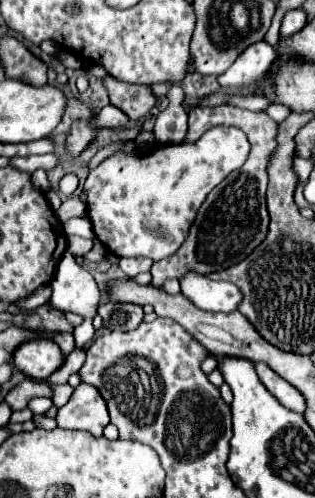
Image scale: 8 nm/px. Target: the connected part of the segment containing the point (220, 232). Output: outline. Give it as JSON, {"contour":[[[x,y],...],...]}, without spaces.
{"contour":[[[197,106],[189,112],[189,134],[185,142],[199,140],[205,130],[211,130],[215,126],[235,126],[241,128],[249,142],[251,142],[251,154],[249,160],[243,164],[241,170],[233,172],[223,180],[223,186],[215,188],[205,204],[201,206],[187,242],[175,252],[173,256],[153,262],[151,274],[153,274],[153,286],[161,286],[165,278],[181,278],[187,270],[195,270],[201,274],[225,270],[233,264],[239,264],[245,260],[267,236],[269,226],[269,214],[265,204],[265,190],[267,190],[267,164],[271,160],[271,154],[275,154],[275,134],[277,134],[277,122],[273,122],[265,112],[251,112],[241,110],[233,106]]]}

